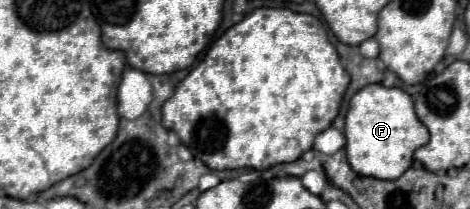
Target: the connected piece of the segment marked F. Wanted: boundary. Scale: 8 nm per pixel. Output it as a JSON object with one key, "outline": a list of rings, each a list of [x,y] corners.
{"outline":[[[379,83],[359,89],[349,103],[345,117],[345,151],[351,169],[363,177],[391,181],[401,177],[413,163],[413,153],[429,141],[427,129],[417,121],[411,97],[399,87],[383,87]]]}

